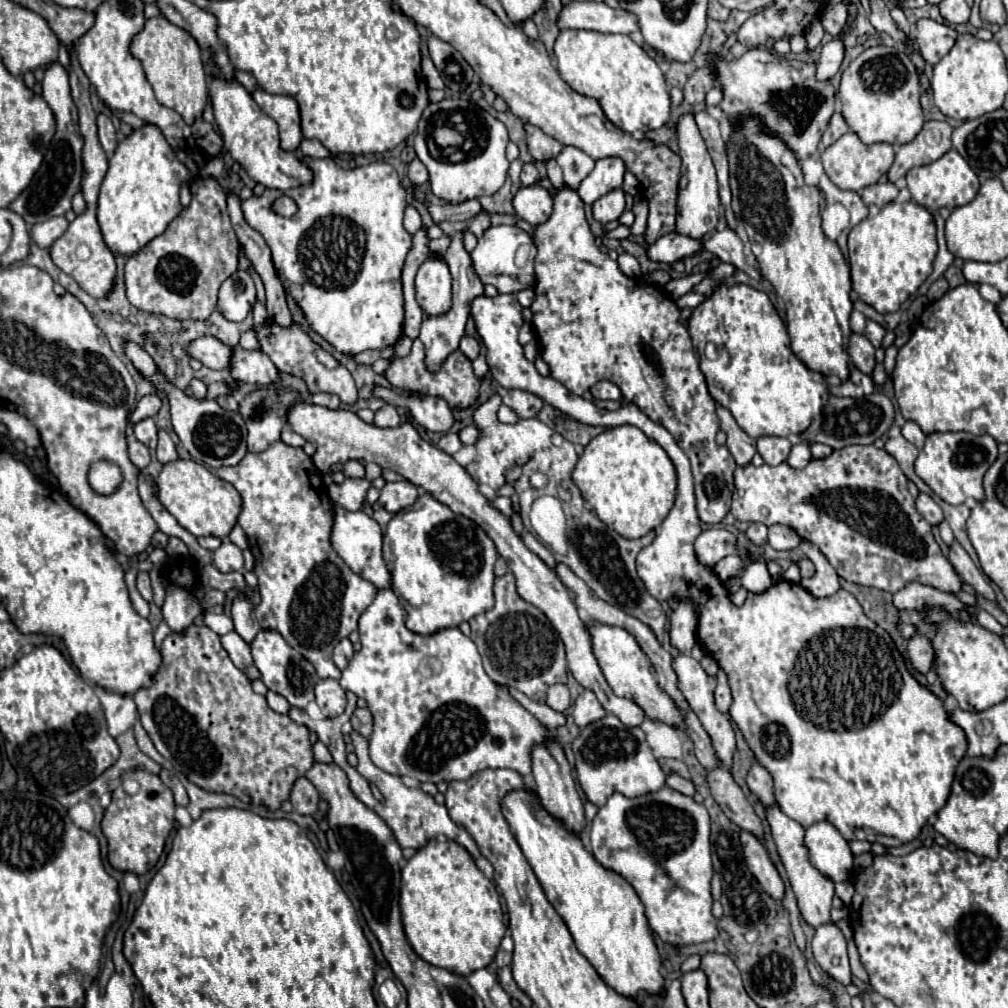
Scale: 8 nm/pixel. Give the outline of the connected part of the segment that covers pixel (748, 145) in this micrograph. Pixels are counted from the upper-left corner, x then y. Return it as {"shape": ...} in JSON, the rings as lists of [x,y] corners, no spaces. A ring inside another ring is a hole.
{"shape":[[[742,115],[732,123],[726,153],[730,163],[732,211],[748,233],[762,275],[786,303],[792,351],[812,371],[822,375],[834,373],[844,381],[850,367],[846,343],[852,335],[852,283],[850,267],[840,247],[820,227],[820,215],[826,207],[820,189],[804,183],[794,151],[778,135],[768,133],[758,115]]]}

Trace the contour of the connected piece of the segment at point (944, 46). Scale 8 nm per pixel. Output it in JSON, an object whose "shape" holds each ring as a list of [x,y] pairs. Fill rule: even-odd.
{"shape":[[[920,19],[916,23],[916,43],[928,65],[936,65],[952,49],[956,37],[958,33],[952,27],[932,19]]]}

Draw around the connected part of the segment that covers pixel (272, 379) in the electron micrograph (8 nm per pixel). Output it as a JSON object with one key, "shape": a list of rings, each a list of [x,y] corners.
{"shape":[[[242,347],[234,349],[234,363],[230,365],[230,375],[242,383],[272,385],[280,381],[280,371],[262,351],[246,351]]]}

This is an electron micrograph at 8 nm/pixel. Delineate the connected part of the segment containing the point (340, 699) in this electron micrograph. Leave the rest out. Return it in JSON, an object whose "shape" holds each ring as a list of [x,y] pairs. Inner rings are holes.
{"shape":[[[322,679],[316,685],[316,703],[326,717],[338,717],[346,707],[346,693],[336,679]]]}

